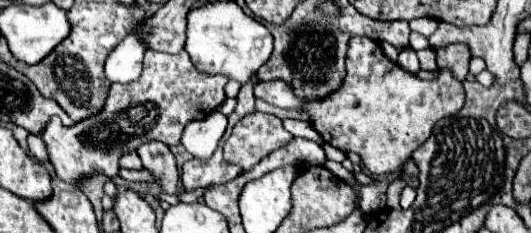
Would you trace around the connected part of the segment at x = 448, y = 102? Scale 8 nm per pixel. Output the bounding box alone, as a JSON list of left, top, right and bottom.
[255,36,465,176]

